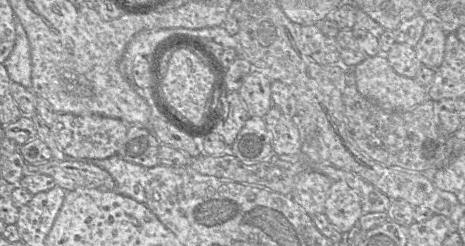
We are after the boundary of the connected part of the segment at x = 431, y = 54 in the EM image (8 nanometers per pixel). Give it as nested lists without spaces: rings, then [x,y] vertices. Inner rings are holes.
[[[427,21],[423,35],[415,46],[422,65],[437,69],[441,66],[445,54],[447,33],[435,21]]]

